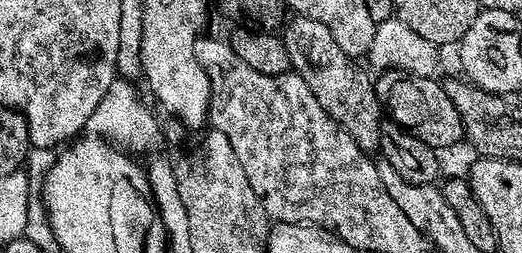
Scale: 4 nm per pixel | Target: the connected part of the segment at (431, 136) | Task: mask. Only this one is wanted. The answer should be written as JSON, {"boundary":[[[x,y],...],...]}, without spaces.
{"boundary":[[[383,70],[377,75],[374,90],[385,113],[409,134],[415,134],[424,144],[435,148],[463,141],[462,117],[456,112],[456,104],[448,96],[445,85],[434,82],[433,77],[422,78],[407,70]]]}

